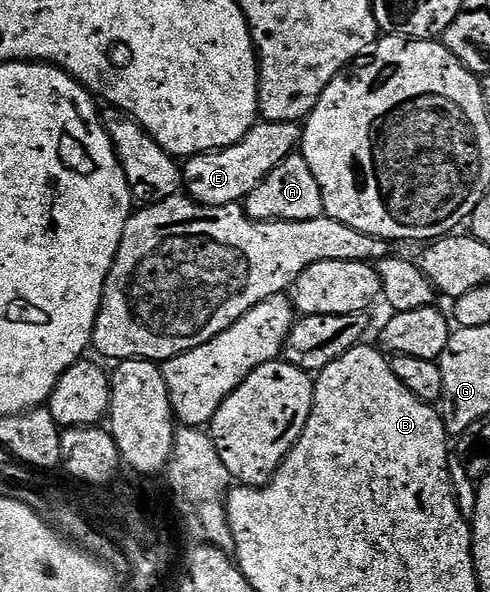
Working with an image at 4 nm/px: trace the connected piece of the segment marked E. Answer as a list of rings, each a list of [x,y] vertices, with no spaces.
[[[266,120],[254,124],[242,140],[235,142],[235,146],[188,157],[183,164],[183,180],[189,199],[207,206],[227,206],[244,201],[251,190],[275,170],[275,166],[298,151],[302,131],[300,123],[280,124]]]

